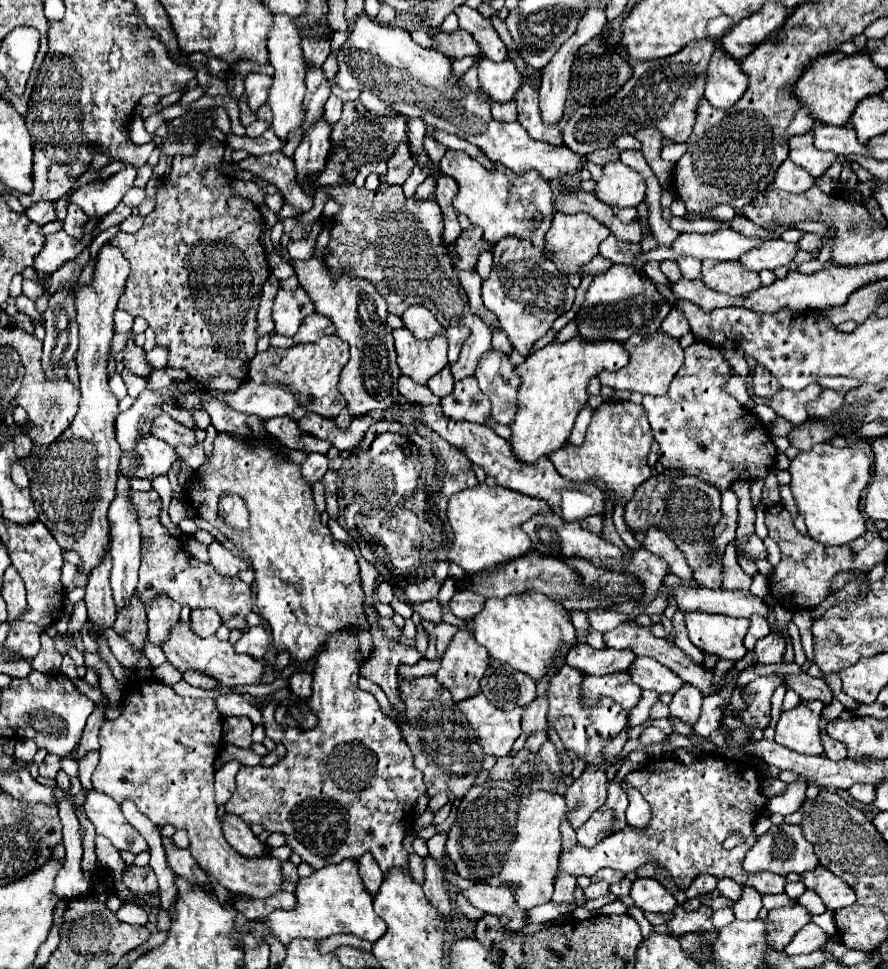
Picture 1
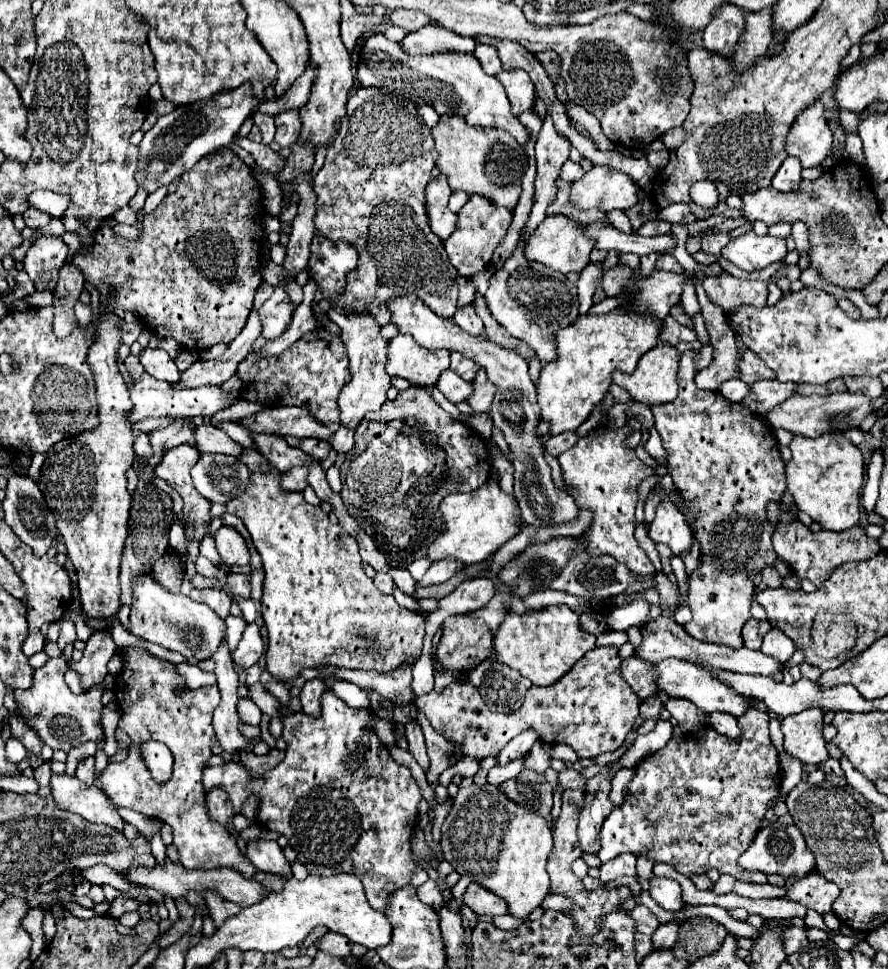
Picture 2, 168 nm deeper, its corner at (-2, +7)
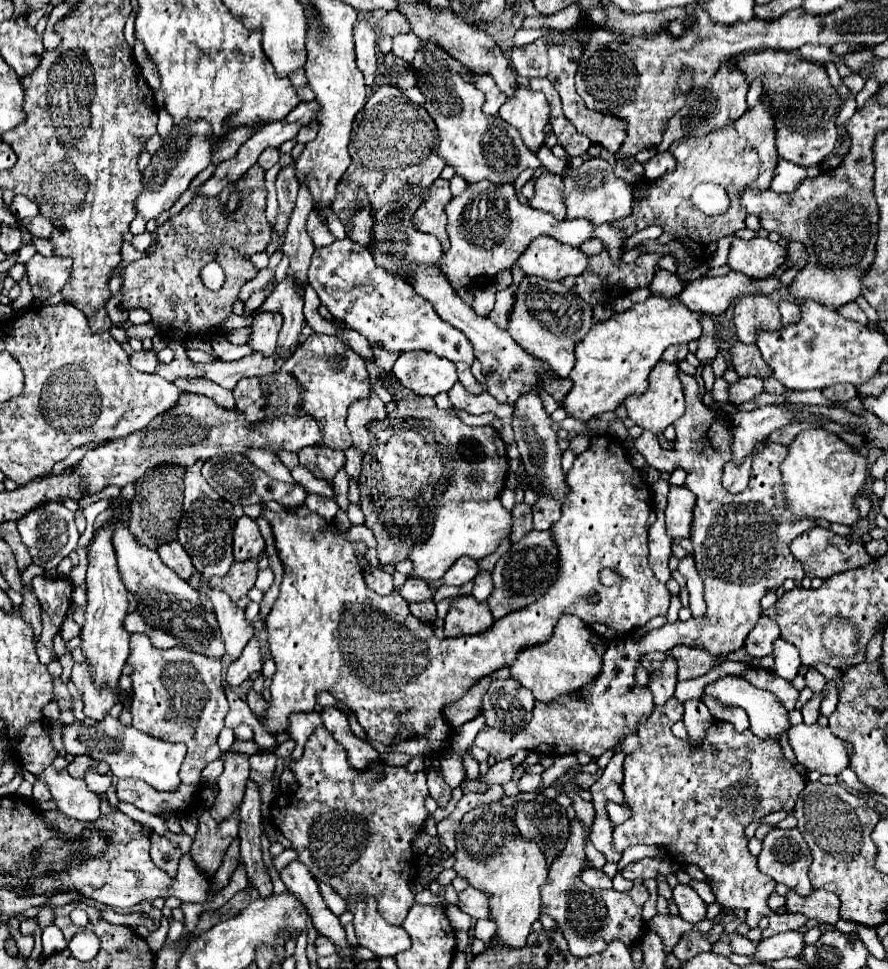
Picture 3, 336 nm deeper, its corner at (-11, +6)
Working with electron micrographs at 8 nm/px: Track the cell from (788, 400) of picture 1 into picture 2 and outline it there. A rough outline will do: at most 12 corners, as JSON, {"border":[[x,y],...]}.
{"border":[[757,381],[743,405],[765,415],[797,385],[779,381]]}

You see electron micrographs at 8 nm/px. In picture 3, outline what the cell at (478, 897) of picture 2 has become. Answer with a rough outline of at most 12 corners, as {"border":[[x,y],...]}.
{"border":[[468,886],[458,894],[462,912],[488,918],[488,894]]}

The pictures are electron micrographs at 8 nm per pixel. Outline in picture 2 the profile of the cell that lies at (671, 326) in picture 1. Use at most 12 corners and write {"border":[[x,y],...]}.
{"border":[[667,315],[659,338],[676,346],[683,341],[695,341],[693,329],[679,325]]}

